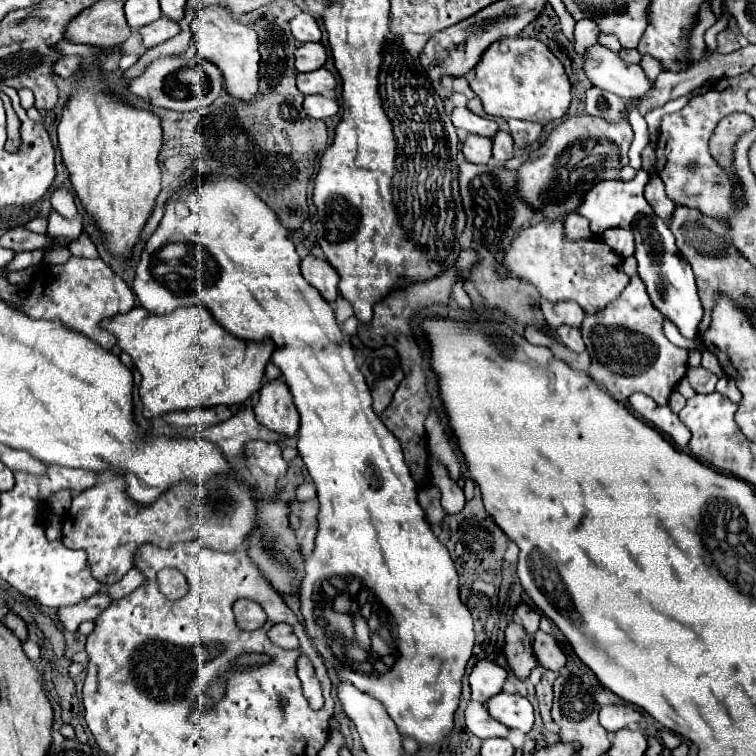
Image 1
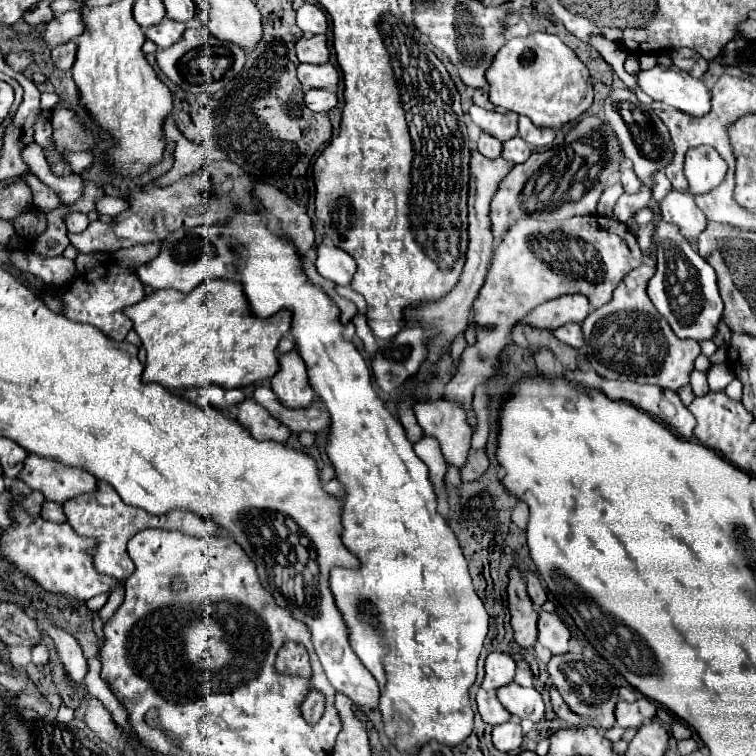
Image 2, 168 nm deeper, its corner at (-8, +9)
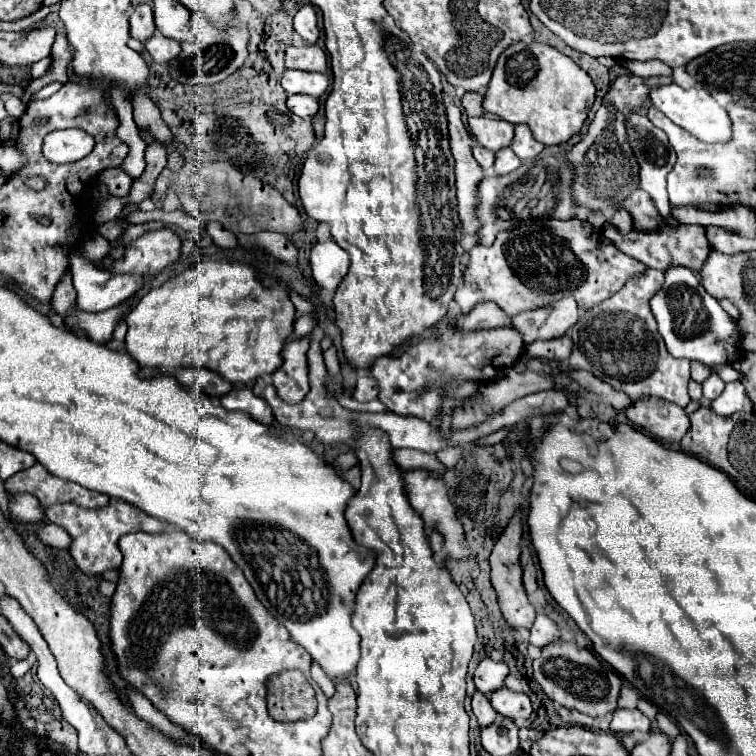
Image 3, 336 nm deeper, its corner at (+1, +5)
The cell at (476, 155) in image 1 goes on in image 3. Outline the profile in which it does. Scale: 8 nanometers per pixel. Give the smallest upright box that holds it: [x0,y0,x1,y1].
[473,144,495,170]

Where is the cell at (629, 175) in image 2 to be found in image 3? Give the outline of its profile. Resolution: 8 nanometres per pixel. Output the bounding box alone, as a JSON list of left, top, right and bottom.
[611,210,633,234]

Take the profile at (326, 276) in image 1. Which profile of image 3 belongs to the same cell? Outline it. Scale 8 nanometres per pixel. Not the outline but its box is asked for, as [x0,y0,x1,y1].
[311,240,349,292]

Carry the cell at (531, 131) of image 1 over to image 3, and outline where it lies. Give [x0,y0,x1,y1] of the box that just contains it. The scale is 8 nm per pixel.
[511,124,545,162]

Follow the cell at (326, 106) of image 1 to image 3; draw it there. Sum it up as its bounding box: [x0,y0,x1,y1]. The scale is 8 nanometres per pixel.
[287,94,319,118]

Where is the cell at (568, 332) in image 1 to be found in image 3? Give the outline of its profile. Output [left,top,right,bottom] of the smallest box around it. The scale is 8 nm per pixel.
[525,338,571,360]

